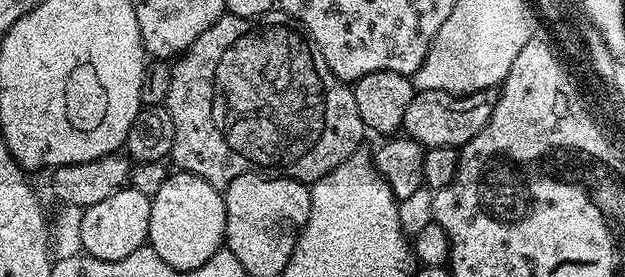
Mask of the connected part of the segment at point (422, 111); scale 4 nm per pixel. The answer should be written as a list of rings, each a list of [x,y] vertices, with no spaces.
[[[418,90],[415,91],[412,102],[404,114],[404,122],[401,131],[421,144],[423,148],[449,148],[461,149],[467,144],[492,118],[494,104],[498,100],[498,92],[487,90],[484,92],[472,92],[469,94],[455,94],[444,90]]]

